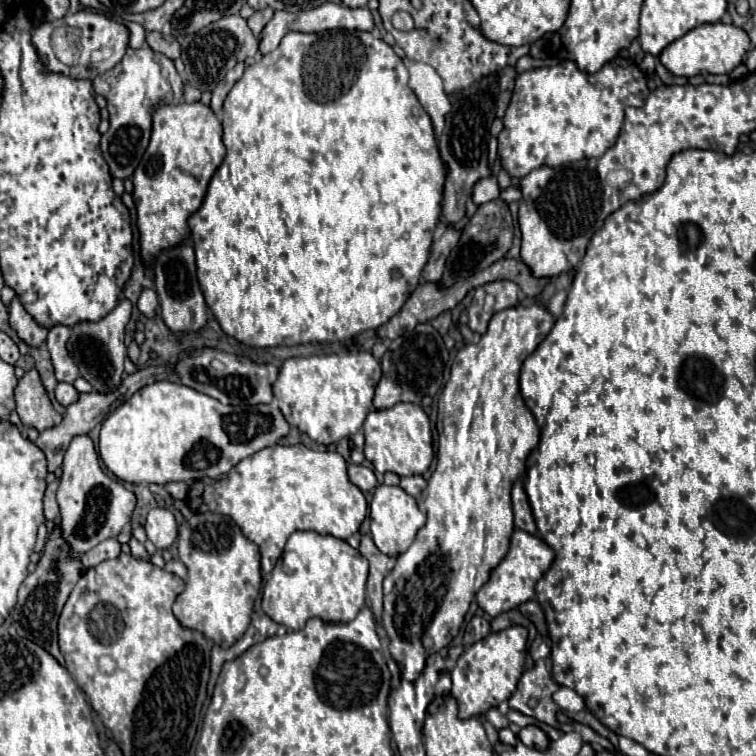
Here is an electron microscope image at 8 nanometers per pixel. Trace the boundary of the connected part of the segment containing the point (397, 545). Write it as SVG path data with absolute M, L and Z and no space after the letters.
M379 485L373 493L369 515L371 515L371 537L377 545L377 549L389 557L397 557L397 555L405 553L409 549L409 545L413 543L421 525L425 525L425 515L419 511L415 499L411 495L407 495L401 487Z

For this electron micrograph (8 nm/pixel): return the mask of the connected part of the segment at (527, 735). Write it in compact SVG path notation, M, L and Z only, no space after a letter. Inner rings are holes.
M529 725L529 727L521 729L517 737L521 739L521 743L525 743L525 745L537 749L537 751L547 751L549 749L549 737L535 725Z

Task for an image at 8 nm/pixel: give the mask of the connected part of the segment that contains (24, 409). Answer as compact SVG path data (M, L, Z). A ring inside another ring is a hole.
M27 371L15 389L15 401L17 401L17 413L21 417L21 423L27 427L37 429L39 433L45 429L51 429L61 423L61 415L53 409L45 387L39 379L39 373Z

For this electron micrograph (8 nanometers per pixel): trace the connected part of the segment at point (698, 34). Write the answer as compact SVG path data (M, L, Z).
M705 23L695 29L691 29L687 35L679 37L671 45L667 45L659 61L661 65L671 71L677 77L695 77L695 75L707 75L707 73L731 73L741 61L743 55L749 49L749 37L741 27L735 25L723 25L723 23Z

